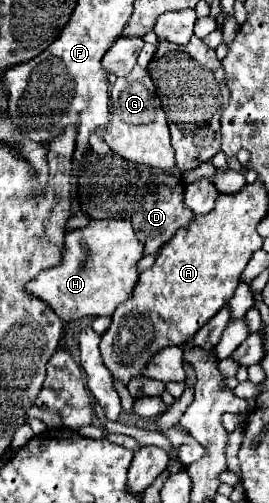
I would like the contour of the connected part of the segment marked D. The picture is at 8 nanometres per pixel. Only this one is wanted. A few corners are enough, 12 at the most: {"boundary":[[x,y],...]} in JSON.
{"boundary":[[88,152],[76,176],[92,220],[130,220],[156,254],[194,214],[168,172]]}

